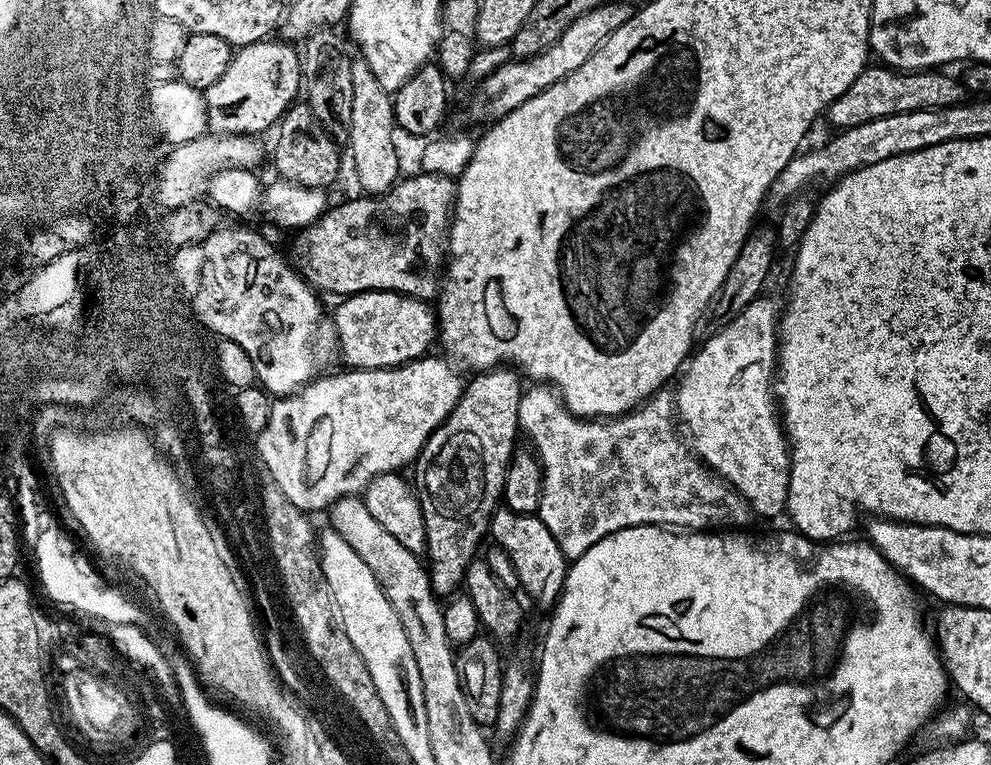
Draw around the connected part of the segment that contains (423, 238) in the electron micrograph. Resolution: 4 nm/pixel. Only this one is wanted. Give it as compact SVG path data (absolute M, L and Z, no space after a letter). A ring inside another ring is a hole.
M415 175L397 179L383 194L348 200L337 208L329 207L308 227L299 229L297 236L300 237L296 240L296 252L300 255L298 271L313 289L321 293L337 292L340 298L356 292L399 292L401 296L415 296L428 302L437 295L456 186L446 176Z

